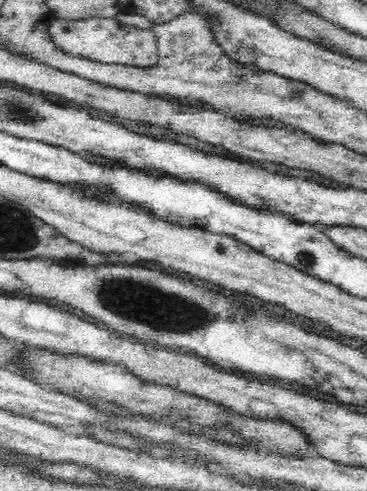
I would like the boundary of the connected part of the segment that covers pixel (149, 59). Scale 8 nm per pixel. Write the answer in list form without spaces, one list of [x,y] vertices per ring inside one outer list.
[[[92,17],[82,20],[53,18],[48,25],[52,42],[60,50],[105,63],[133,67],[152,66],[158,58],[158,39],[152,29],[141,29],[113,18]]]

